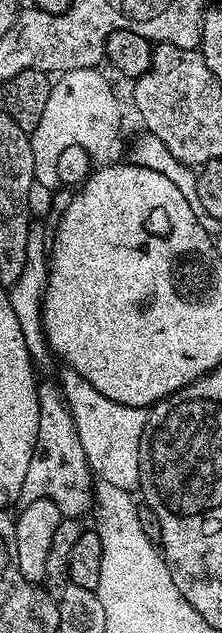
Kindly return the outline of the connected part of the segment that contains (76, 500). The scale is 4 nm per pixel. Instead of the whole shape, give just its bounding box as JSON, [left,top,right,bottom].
[21,380,94,519]

